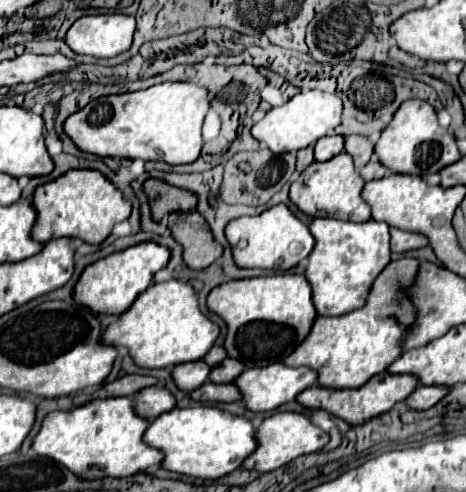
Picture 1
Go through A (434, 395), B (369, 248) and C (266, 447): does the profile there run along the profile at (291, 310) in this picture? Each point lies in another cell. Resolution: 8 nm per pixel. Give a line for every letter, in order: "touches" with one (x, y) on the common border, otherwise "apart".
A: apart
B: touches (311, 294)
C: apart

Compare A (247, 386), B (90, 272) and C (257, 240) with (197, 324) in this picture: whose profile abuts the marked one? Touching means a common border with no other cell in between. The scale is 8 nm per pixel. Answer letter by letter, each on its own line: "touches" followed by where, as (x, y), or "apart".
A: apart
B: touches (135, 299)
C: apart

